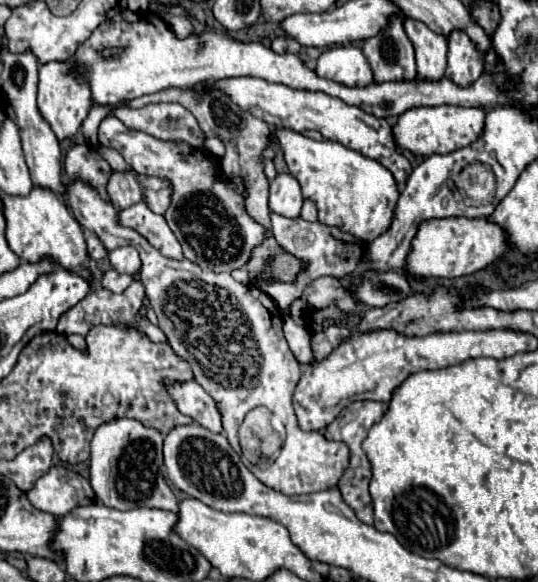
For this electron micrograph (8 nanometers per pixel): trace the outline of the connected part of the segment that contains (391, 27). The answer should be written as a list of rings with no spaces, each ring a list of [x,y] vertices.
[[[394,16],[388,24],[386,30],[382,30],[378,36],[368,38],[364,42],[364,56],[374,72],[374,82],[382,84],[382,82],[402,82],[402,80],[416,80],[416,60],[414,60],[414,46],[408,40],[404,26],[402,26],[402,18]]]

